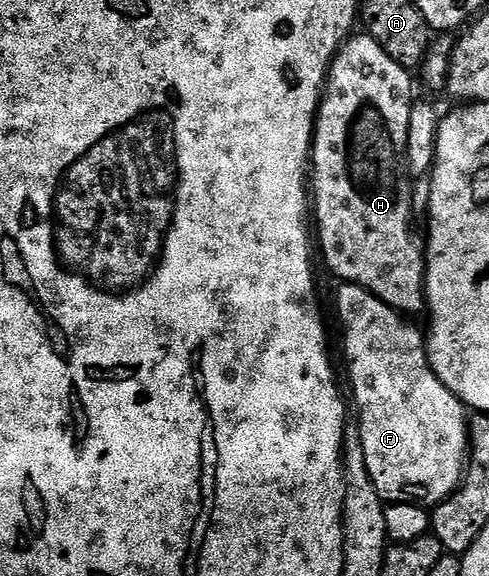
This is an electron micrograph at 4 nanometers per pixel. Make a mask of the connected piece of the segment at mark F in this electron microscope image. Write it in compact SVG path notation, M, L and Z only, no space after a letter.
M341 284L337 290L337 314L341 317L341 326L345 329L345 358L349 361L349 382L353 385L353 398L361 409L361 439L363 440L363 456L367 456L367 472L371 476L371 484L375 484L375 492L379 492L382 502L407 502L416 503L420 507L432 508L444 498L452 496L454 490L461 484L461 479L467 465L469 452L469 420L465 403L459 401L449 389L435 376L435 372L429 363L429 352L427 349L427 338L412 326L412 321L406 320L398 311L392 310L383 300L379 300L369 290L356 284Z

